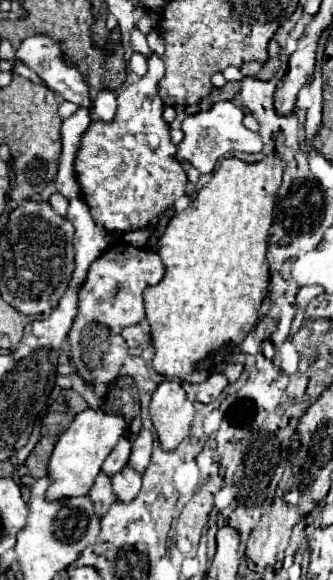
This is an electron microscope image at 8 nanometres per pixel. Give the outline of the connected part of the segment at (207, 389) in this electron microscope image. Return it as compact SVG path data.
M213 374L213 376L209 376L205 382L201 382L201 384L195 386L197 400L203 402L203 404L213 402L213 400L223 392L223 388L225 388L227 384L229 384L229 382L227 382L227 378L225 378L223 374Z

